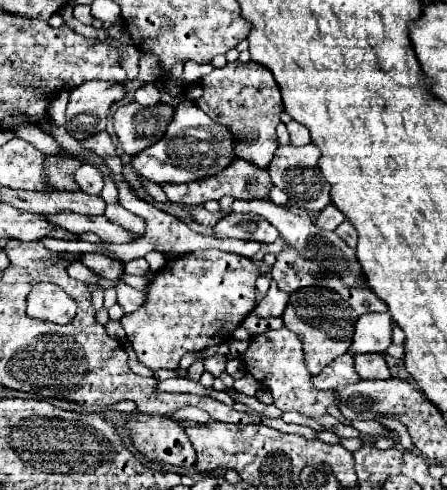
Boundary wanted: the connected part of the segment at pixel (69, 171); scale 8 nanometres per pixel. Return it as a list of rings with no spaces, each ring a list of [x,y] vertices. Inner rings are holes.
[[[47,156],[45,160],[45,172],[47,172],[47,182],[51,186],[57,186],[57,190],[71,190],[77,192],[79,186],[73,180],[73,170],[77,170],[81,162],[77,158],[59,158],[59,156]]]

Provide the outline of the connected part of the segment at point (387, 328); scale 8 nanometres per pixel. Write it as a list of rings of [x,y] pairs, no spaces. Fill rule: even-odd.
[[[389,312],[359,316],[351,342],[351,352],[385,352],[385,348],[391,346],[391,334],[393,324]]]

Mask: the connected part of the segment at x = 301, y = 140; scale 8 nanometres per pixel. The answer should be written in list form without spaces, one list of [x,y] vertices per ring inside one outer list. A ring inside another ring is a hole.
[[[291,120],[287,124],[287,130],[291,134],[291,144],[293,146],[305,146],[311,142],[311,136],[309,136],[309,130],[303,126],[303,124],[297,124],[295,120]]]

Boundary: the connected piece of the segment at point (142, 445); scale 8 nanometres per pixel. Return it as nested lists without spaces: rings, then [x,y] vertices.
[[[129,412],[127,414],[127,430],[129,438],[133,440],[135,448],[151,462],[159,464],[171,464],[171,466],[191,466],[195,464],[195,454],[193,446],[185,434],[185,430],[173,422],[169,416],[159,416],[159,414],[143,414],[143,412]]]

